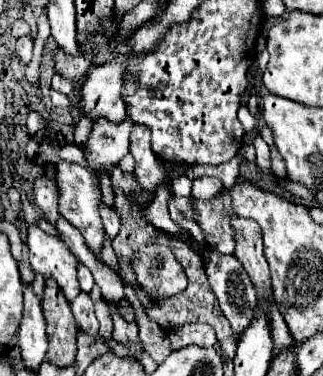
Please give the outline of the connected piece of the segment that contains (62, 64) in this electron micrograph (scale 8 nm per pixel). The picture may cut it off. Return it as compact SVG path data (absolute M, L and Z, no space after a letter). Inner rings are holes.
M80 45L78 55L66 55L62 49L58 49L58 53L56 53L56 71L62 73L66 79L74 79L76 83L80 83L84 79L90 63L92 63L92 59L86 57L84 45Z

